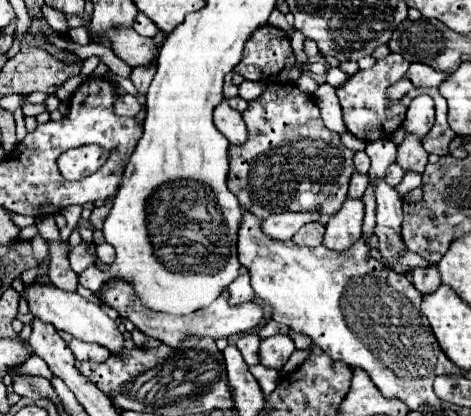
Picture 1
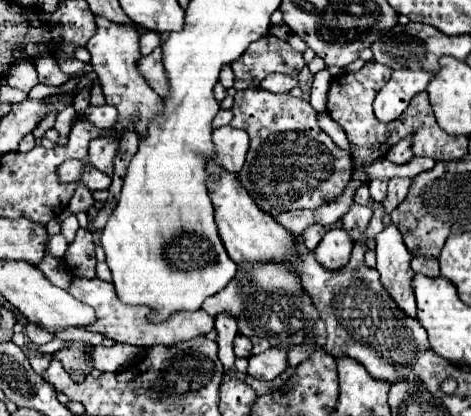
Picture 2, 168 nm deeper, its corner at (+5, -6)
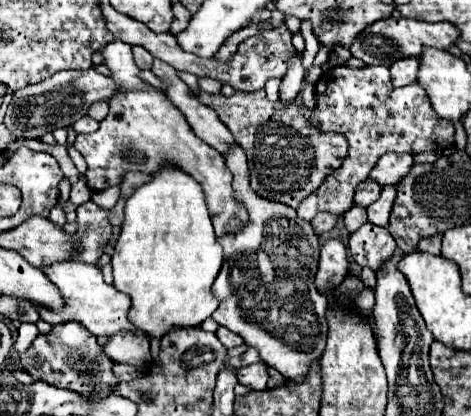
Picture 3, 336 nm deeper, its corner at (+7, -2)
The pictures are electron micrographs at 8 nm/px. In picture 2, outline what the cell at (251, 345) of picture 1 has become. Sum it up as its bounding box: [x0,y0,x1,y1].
[233,336,251,358]

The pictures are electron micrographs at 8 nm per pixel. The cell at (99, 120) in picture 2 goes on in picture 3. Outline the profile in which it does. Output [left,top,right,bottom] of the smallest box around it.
[73,116,99,134]

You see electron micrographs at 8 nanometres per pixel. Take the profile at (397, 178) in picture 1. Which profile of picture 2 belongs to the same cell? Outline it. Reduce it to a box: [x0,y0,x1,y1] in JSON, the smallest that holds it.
[369,178,387,202]

